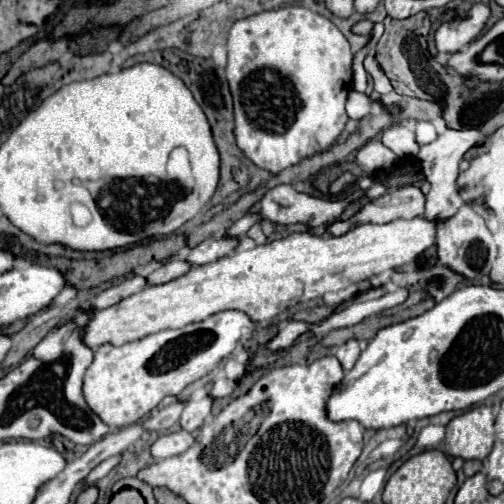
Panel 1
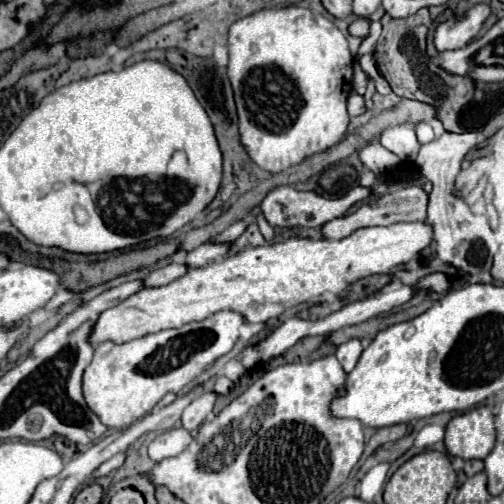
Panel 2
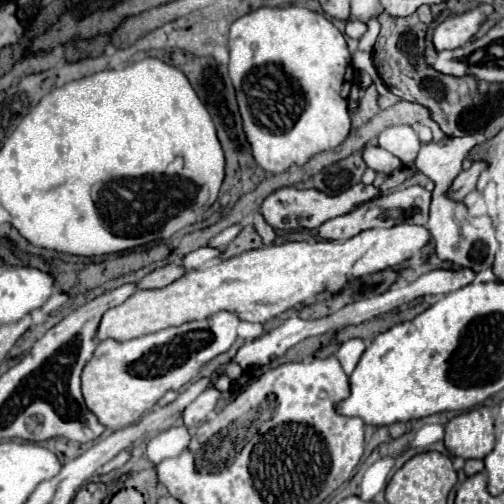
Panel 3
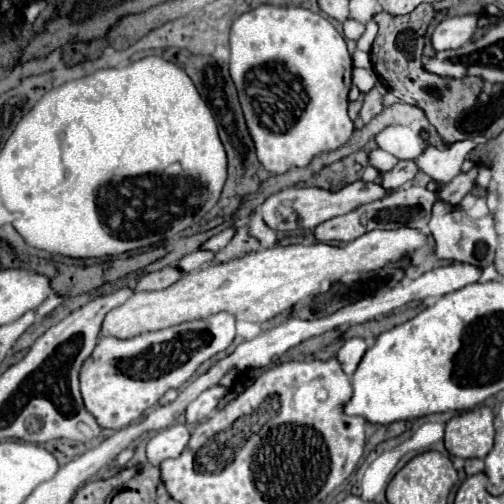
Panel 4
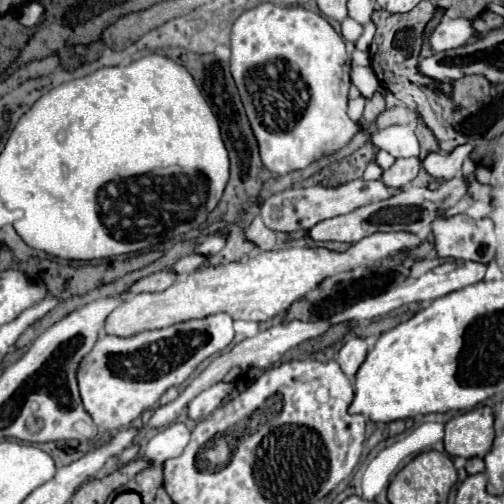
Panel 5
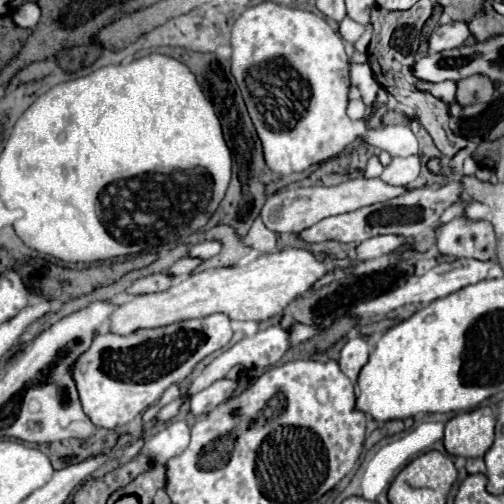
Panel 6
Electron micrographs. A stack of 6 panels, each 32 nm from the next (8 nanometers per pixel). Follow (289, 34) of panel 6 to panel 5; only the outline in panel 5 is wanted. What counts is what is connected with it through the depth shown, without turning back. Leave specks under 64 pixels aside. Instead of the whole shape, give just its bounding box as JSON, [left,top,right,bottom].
[230,4,420,174]

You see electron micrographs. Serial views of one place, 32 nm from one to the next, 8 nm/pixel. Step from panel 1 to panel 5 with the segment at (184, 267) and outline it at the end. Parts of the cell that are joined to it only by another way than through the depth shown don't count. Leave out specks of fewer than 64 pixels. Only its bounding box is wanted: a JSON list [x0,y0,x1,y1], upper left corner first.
[132,268,178,294]

